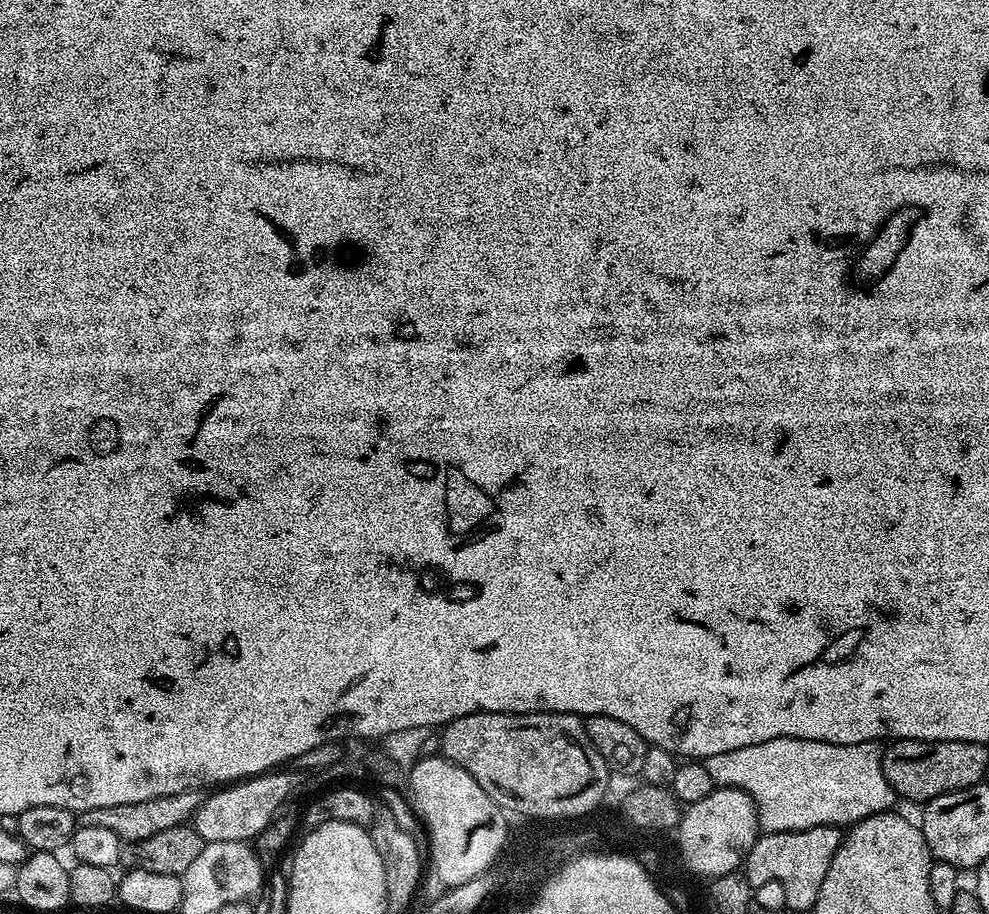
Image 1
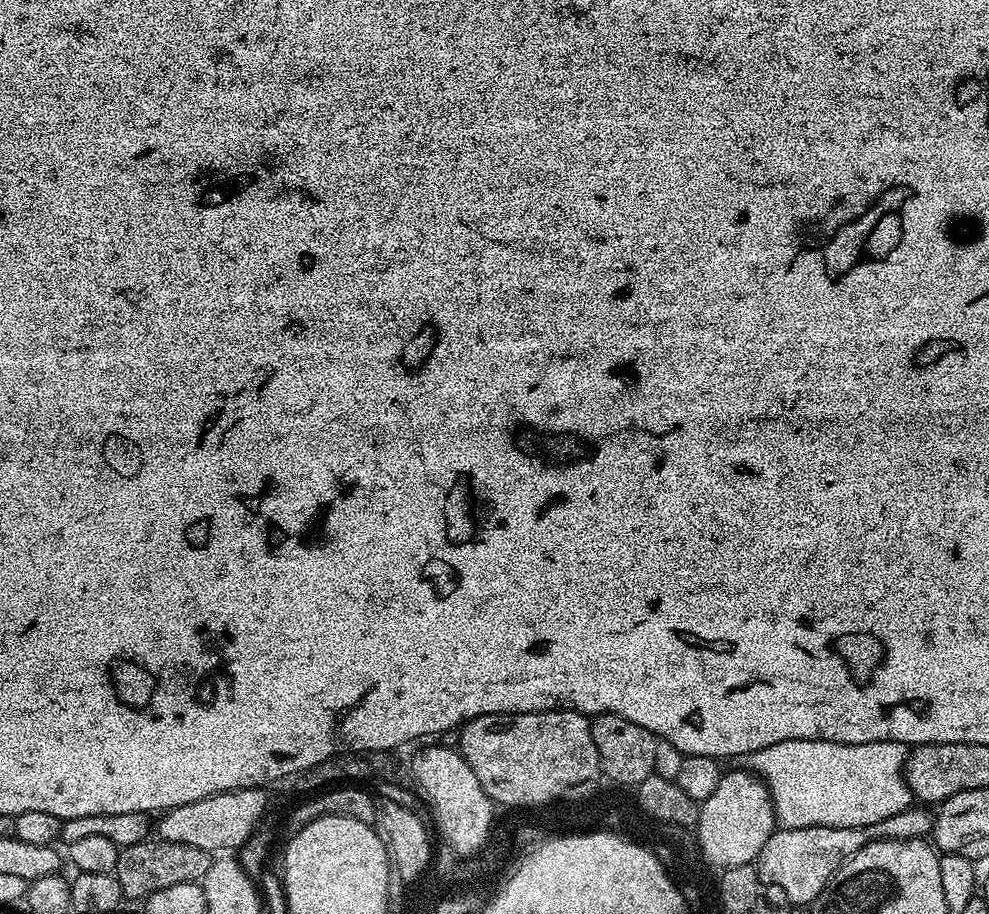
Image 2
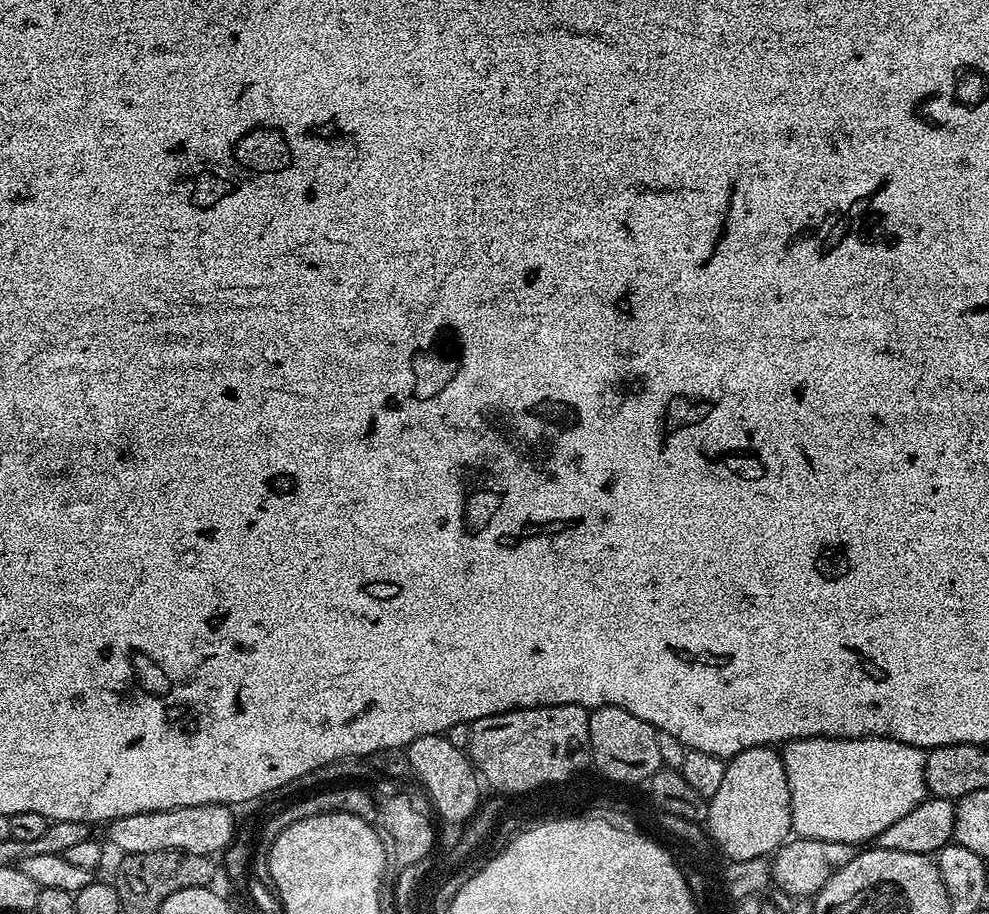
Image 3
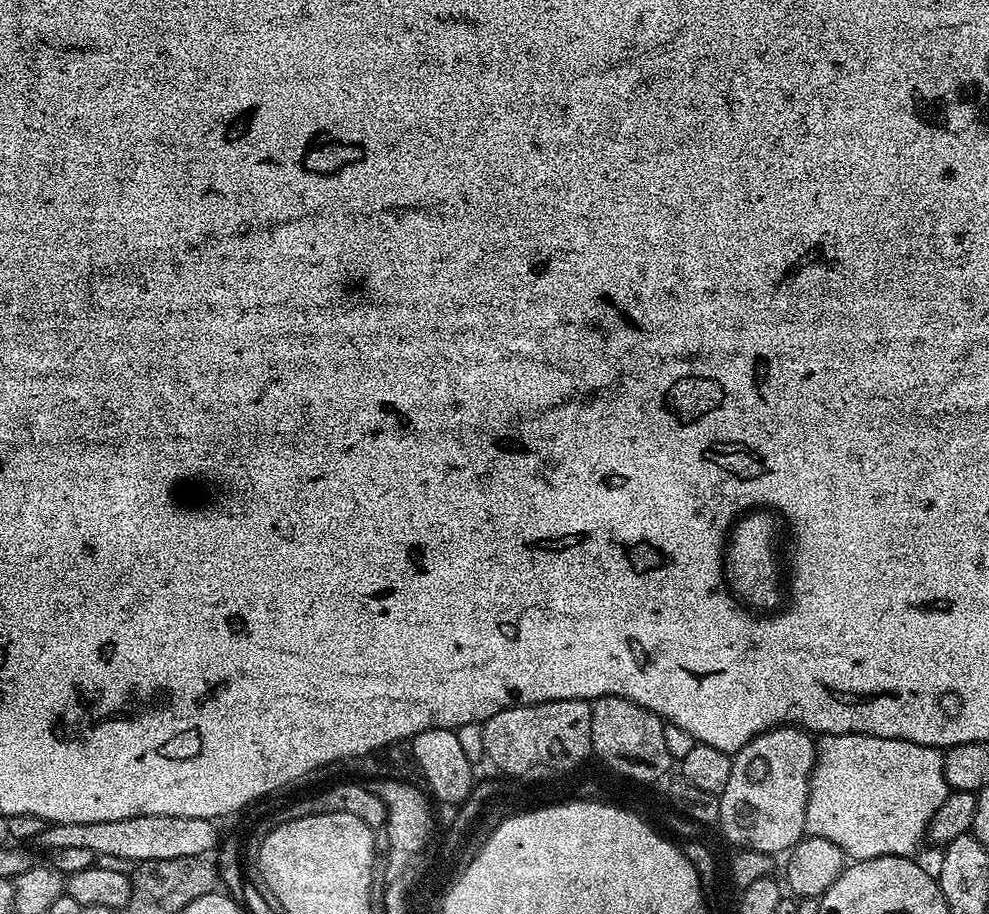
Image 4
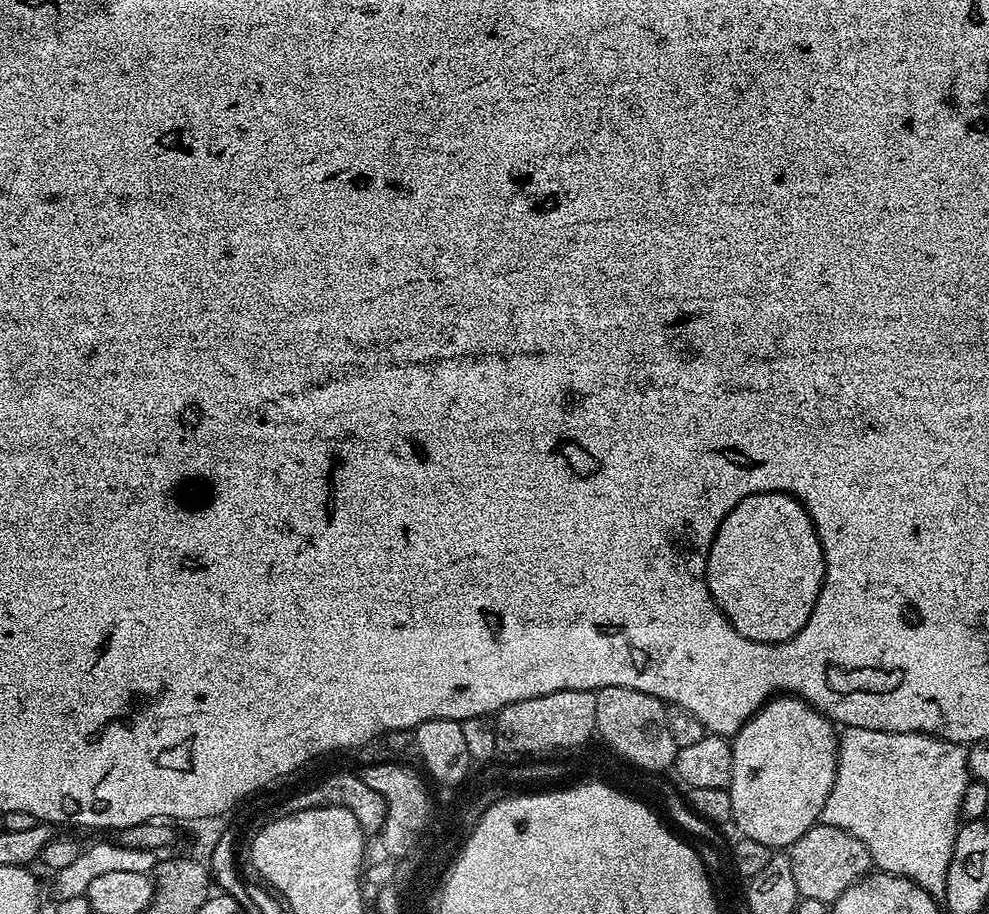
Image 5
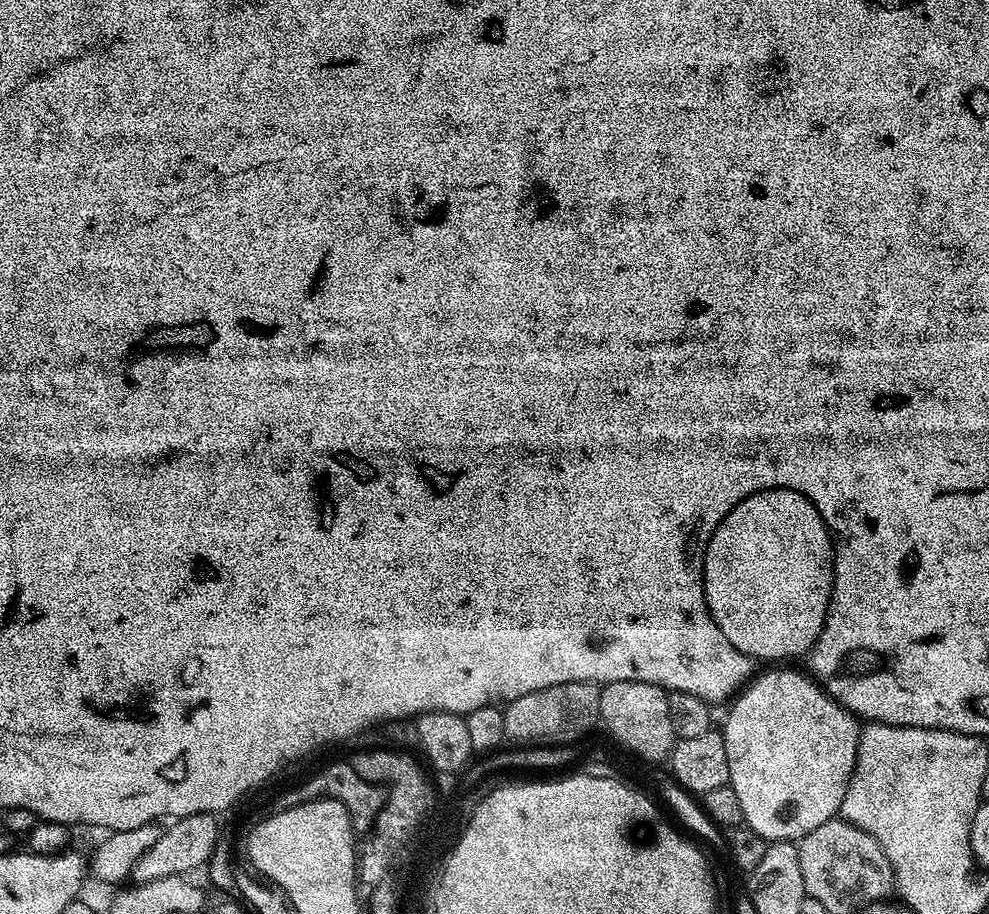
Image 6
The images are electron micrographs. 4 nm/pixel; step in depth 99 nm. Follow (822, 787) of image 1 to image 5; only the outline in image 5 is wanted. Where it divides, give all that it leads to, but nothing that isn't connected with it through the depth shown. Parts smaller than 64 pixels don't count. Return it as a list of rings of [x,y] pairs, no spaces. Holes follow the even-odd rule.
[[[844,728],[839,733],[838,758],[836,759],[836,777],[834,786],[830,790],[830,798],[826,798],[826,806],[822,810],[820,820],[830,827],[837,827],[838,830],[849,832],[854,838],[862,842],[873,865],[879,871],[889,872],[891,876],[901,876],[907,880],[914,881],[922,887],[929,895],[940,898],[943,897],[946,886],[946,870],[950,866],[950,854],[954,850],[954,838],[956,829],[962,823],[960,807],[962,806],[962,794],[966,794],[970,783],[968,775],[968,748],[963,744],[955,744],[949,740],[939,740],[937,736],[924,736],[920,732],[907,732],[898,734],[897,732],[883,732],[882,730],[862,730],[861,728]]]

